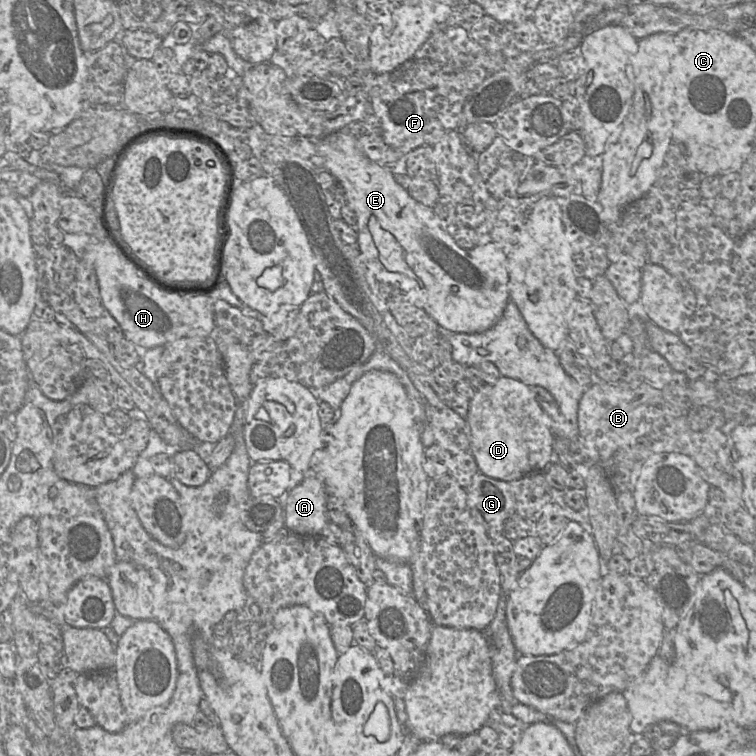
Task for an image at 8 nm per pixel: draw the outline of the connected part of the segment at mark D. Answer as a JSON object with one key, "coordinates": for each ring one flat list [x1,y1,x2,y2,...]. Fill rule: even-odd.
{"coordinates":[[500,376,495,384,477,388,469,401,466,417,469,426,470,449,479,472,505,482,512,482,534,471,545,471,554,460,554,432,549,417,535,399,531,388,520,380]]}

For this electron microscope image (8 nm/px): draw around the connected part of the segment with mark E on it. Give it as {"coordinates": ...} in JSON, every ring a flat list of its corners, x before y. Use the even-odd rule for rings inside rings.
{"coordinates":[[346,130,335,133,326,139,318,140,316,154,313,162,321,160,324,169,329,171,339,182,345,193,346,203,357,216,357,242,356,246,361,254,361,261,369,271,369,275,376,281,390,283,398,287,408,300,415,306,422,308,439,325,440,330,446,333,481,333,492,328,502,317,504,309,509,301,509,271,507,256,509,246,501,246,495,242,484,245,476,245,471,249,464,249,457,245,453,236,441,225,432,208,426,207,411,197,407,189,399,185,394,174,384,166,369,160,357,147,357,137]]}

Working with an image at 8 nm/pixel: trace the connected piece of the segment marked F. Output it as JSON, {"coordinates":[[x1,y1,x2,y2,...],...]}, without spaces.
{"coordinates":[[438,26,433,34,427,39,427,41,420,47,420,49,416,52,416,54,403,65,401,65,396,70,383,73,383,74,375,74,375,77,369,83,368,90,366,92,366,96,370,101,370,111,381,122,382,125,382,138,384,142,389,145,391,148,396,150,401,155,405,156,409,152,413,151,414,149,420,146,434,146,438,143,443,136,452,131,452,130,460,130,463,128,463,108,464,104,469,97,469,95,477,88,486,78,490,75,496,73,497,71,501,70,504,66,504,63,507,59,507,56,504,54,492,54,486,51,481,45,475,42,466,27,462,26]]}

